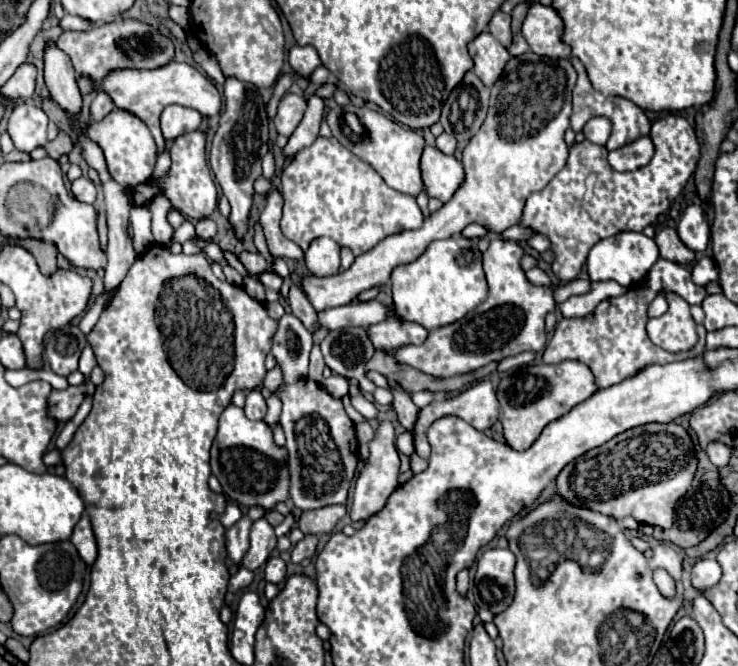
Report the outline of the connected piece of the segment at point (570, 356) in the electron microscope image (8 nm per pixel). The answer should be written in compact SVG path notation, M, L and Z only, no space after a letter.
M659 258L655 262L655 266L649 270L645 286L637 284L619 298L603 300L589 316L563 318L557 324L555 334L543 352L543 362L545 364L559 364L563 360L583 362L593 372L593 378L597 380L597 388L607 388L607 386L619 384L621 380L637 374L641 368L645 368L649 364L667 364L667 362L675 362L675 360L701 356L705 350L705 330L699 330L699 346L693 346L687 352L665 352L659 346L651 344L651 340L645 332L645 324L649 320L647 306L663 290L679 294L689 304L701 304L703 298L707 296L705 288L693 284L691 272L685 266Z

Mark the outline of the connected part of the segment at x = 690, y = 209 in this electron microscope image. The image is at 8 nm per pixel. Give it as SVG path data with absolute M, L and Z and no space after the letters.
M691 204L683 212L679 224L677 224L677 234L683 240L687 248L693 252L703 252L709 244L709 218L707 212L701 204Z

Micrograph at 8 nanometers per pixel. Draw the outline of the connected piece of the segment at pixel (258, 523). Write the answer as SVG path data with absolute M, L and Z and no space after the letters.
M265 518L255 520L253 528L251 528L251 544L249 544L249 550L243 556L241 564L249 570L257 570L261 564L267 562L267 558L275 546L277 546L277 536L273 532L273 526Z

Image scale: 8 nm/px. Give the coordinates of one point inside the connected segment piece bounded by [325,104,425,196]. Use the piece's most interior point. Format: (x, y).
(394, 151)

